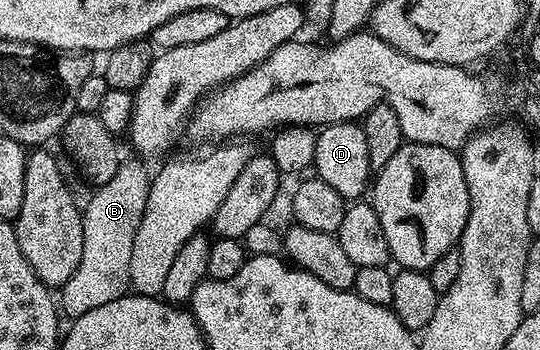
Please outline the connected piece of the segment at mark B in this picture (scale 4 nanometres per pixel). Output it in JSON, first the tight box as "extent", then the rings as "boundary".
{"extent":[59,158,151,318],"boundary":[[[132,158],[120,162],[111,180],[98,186],[82,208],[83,254],[79,268],[75,269],[59,293],[60,308],[70,318],[77,318],[100,305],[107,305],[130,290],[131,249],[134,247],[139,221],[146,209],[151,182],[151,173],[146,169],[148,166],[140,158]]]}

